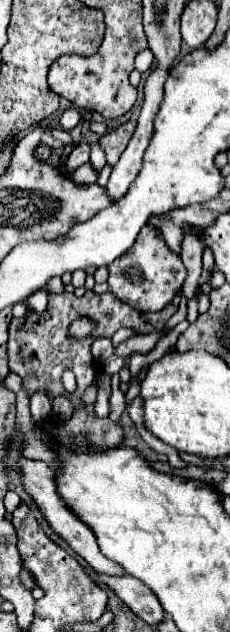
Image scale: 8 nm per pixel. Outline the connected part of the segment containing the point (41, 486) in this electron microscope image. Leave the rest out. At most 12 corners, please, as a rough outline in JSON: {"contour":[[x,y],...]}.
{"contour":[[21,460],[23,486],[51,528],[99,574],[125,570],[57,494],[49,464]]}

